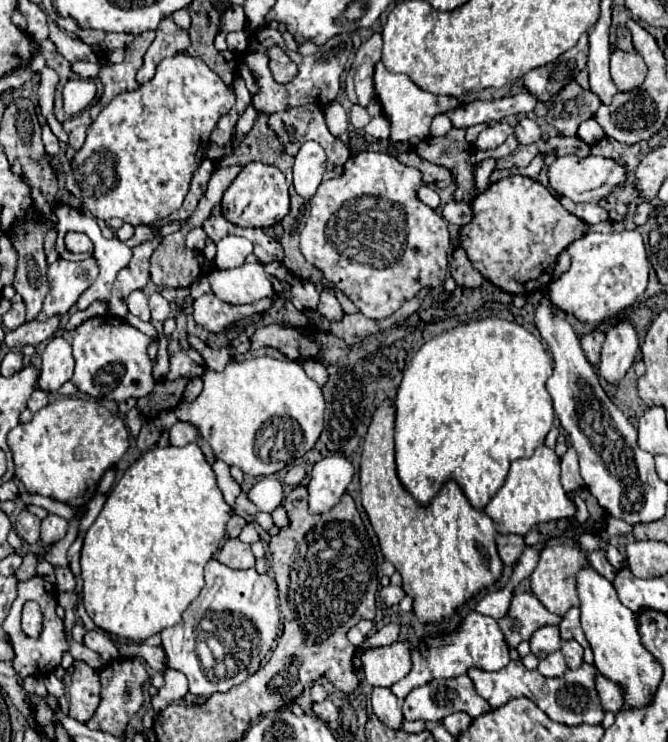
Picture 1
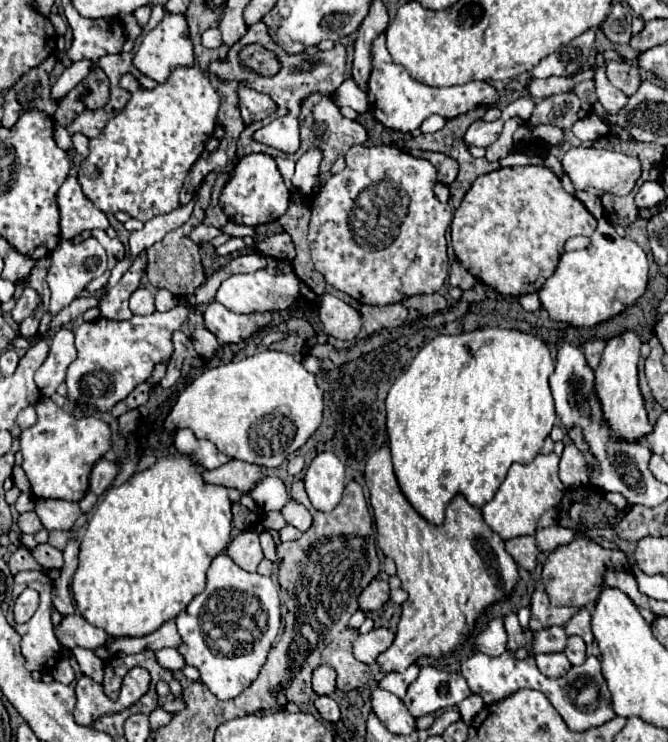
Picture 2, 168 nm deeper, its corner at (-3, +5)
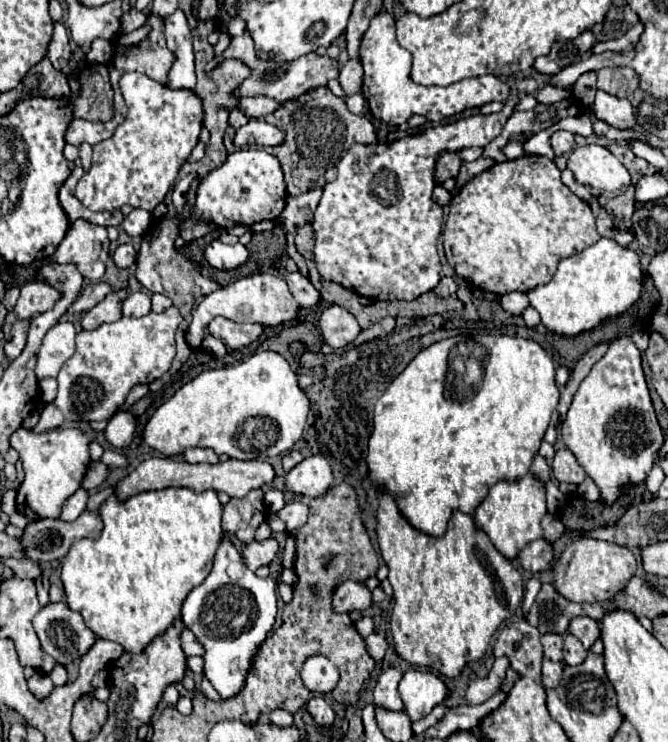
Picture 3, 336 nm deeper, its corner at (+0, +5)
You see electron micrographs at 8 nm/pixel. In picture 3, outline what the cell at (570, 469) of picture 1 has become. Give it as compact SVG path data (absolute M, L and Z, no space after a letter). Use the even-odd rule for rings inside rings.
M567 448L557 450L557 454L553 458L553 464L551 464L551 470L553 470L553 474L559 482L581 484L585 480L585 470L581 468L581 464L573 456L573 452L567 450Z

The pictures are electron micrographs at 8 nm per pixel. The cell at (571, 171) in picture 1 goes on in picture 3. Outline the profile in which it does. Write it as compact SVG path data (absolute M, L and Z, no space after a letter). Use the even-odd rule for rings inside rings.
M589 144L579 146L569 154L567 168L575 174L575 180L583 186L591 186L603 192L625 192L631 184L631 176L621 160L617 160L607 148Z

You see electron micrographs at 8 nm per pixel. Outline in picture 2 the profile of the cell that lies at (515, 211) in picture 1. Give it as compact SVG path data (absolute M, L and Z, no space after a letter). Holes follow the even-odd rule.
M514 166L488 172L472 184L452 220L452 250L460 264L476 276L482 284L498 294L524 296L538 292L542 284L554 274L564 244L572 236L590 236L596 230L596 218L586 206L562 188L560 178L546 166Z

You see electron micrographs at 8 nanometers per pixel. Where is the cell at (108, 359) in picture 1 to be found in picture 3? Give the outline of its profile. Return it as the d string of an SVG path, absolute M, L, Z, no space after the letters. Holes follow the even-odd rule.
M171 306L161 314L149 312L141 318L121 318L95 330L81 330L75 338L75 354L57 376L59 392L55 404L65 418L75 422L111 418L135 384L151 384L161 378L175 358L175 332L181 320L179 310Z

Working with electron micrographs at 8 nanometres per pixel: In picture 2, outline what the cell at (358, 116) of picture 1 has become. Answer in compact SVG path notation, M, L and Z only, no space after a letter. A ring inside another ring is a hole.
M350 78L350 80L344 80L340 84L340 88L334 92L334 102L342 108L342 106L350 106L354 108L358 114L366 112L368 110L368 102L366 102L366 92L360 90L356 86L356 82Z

